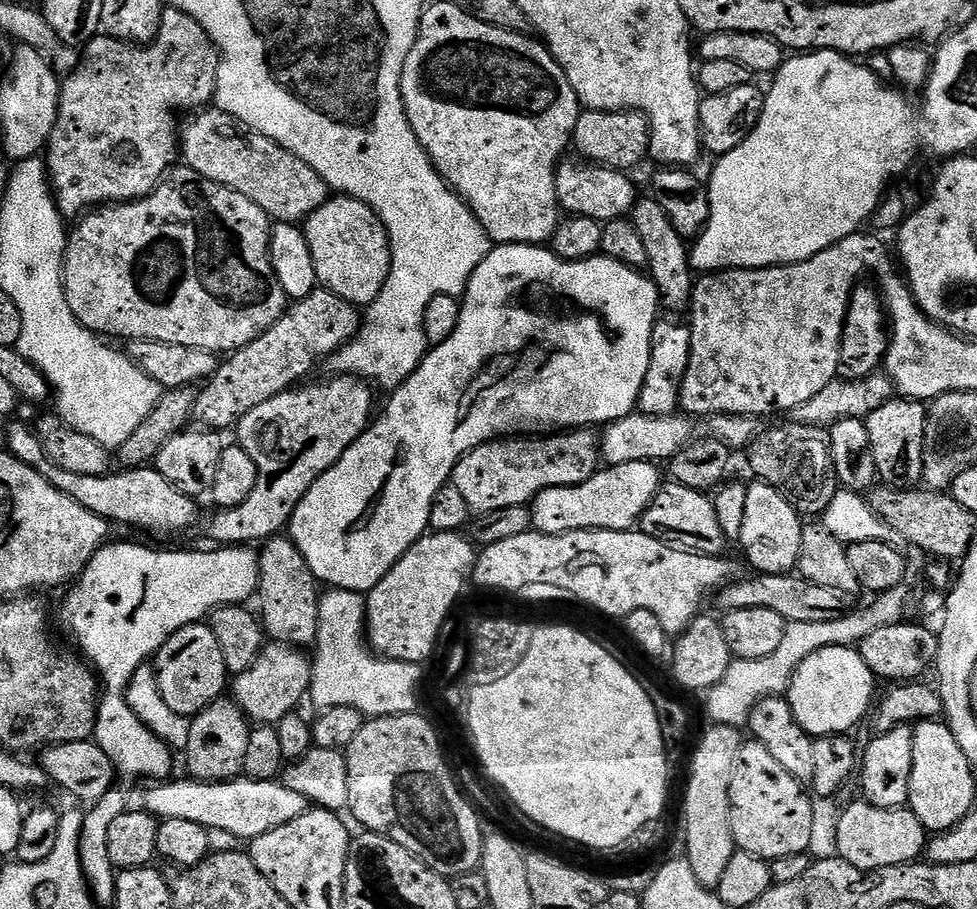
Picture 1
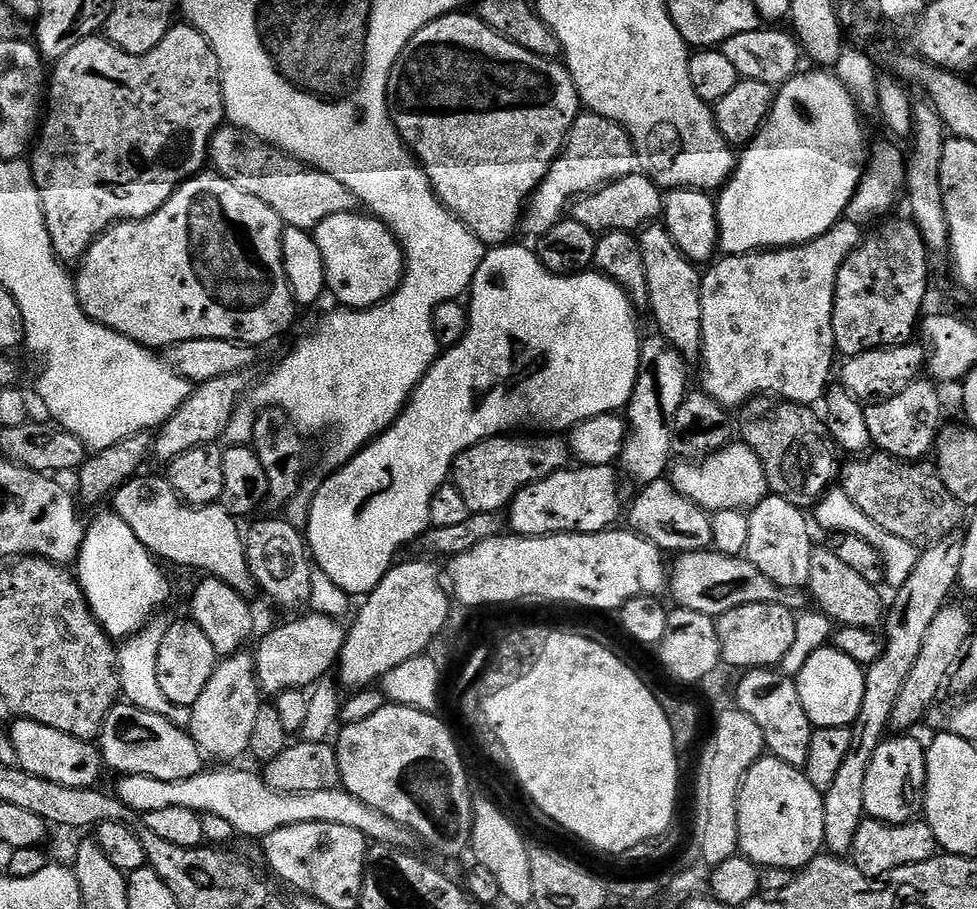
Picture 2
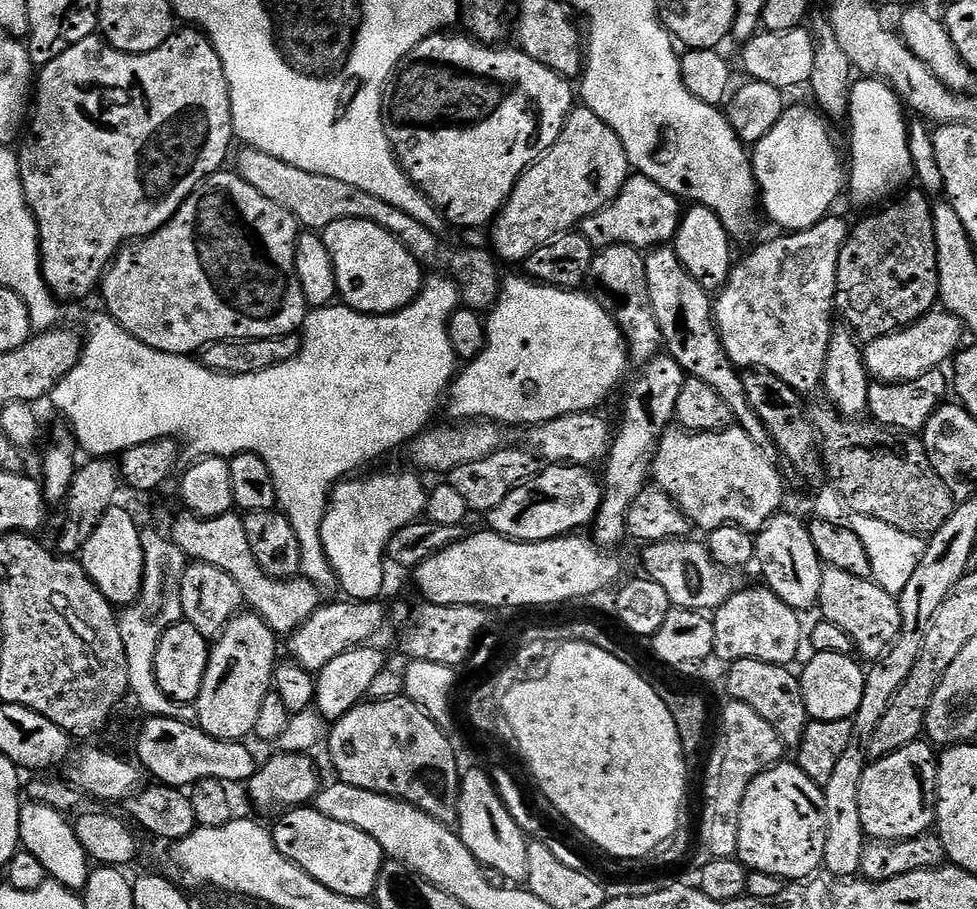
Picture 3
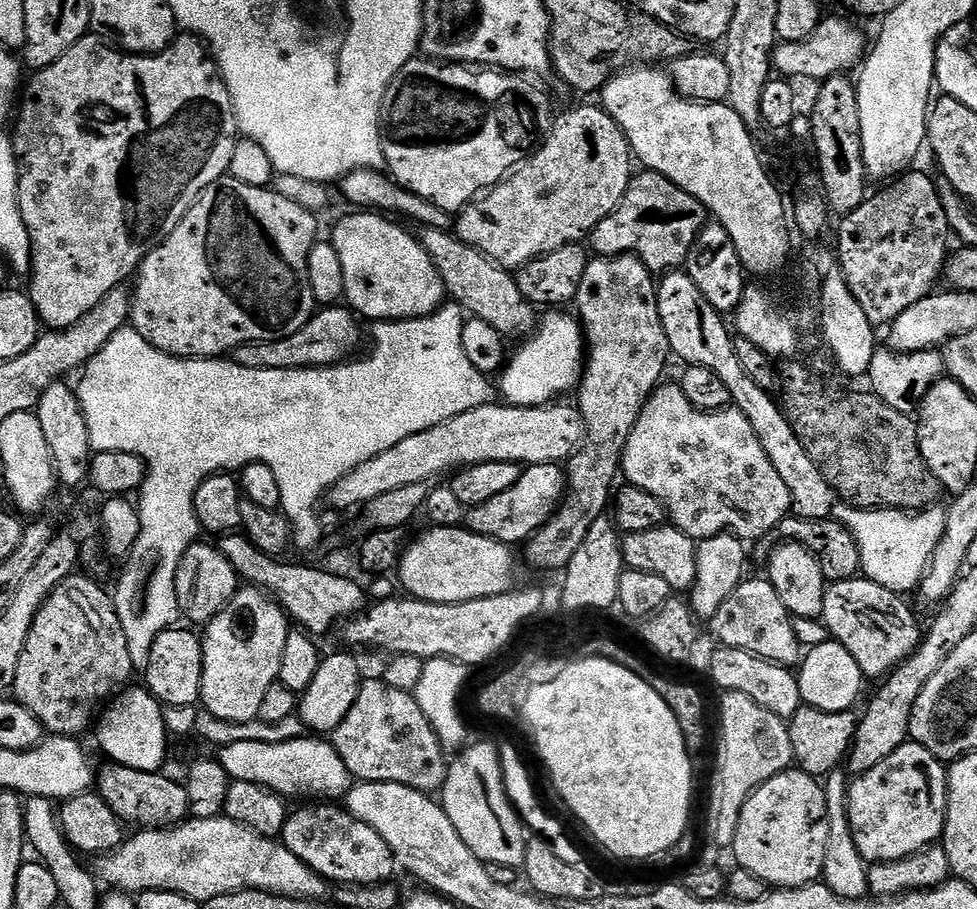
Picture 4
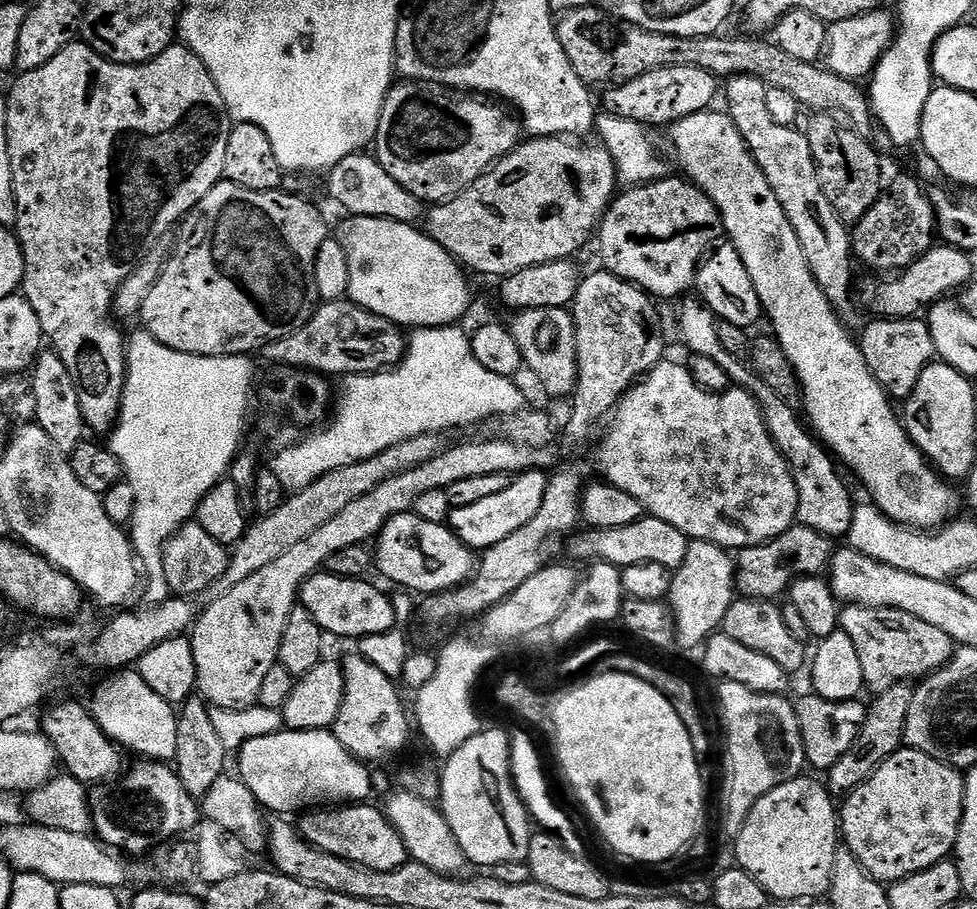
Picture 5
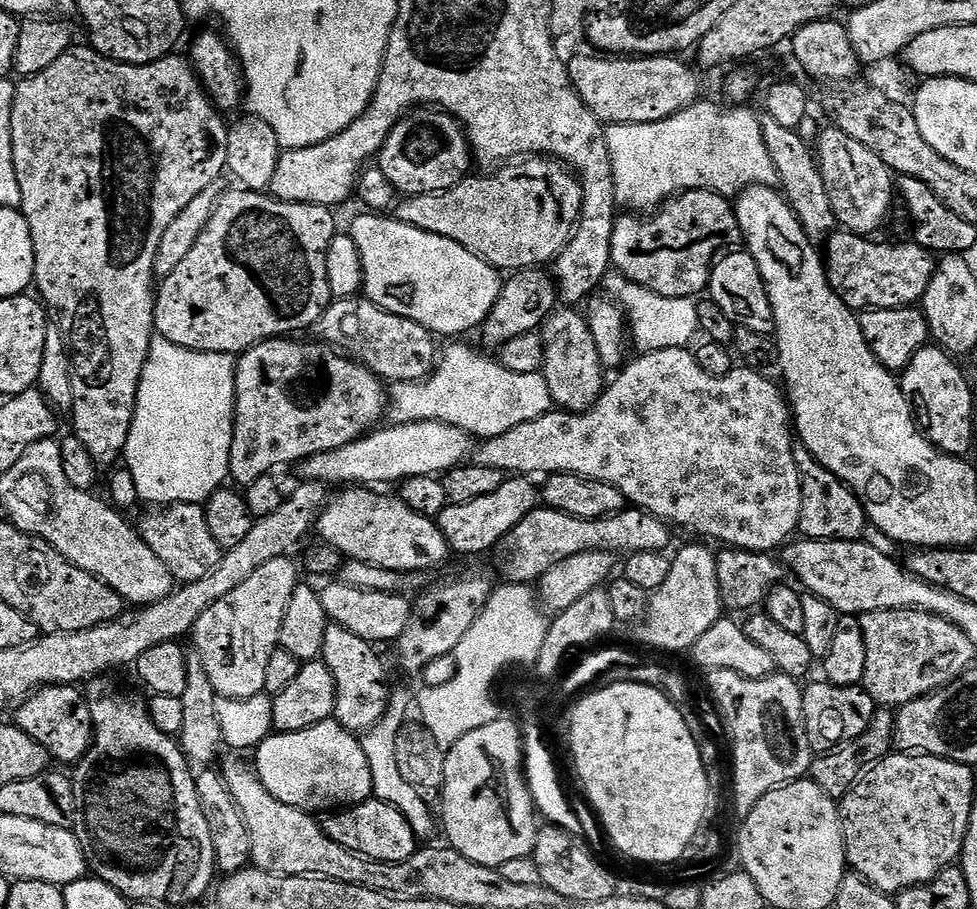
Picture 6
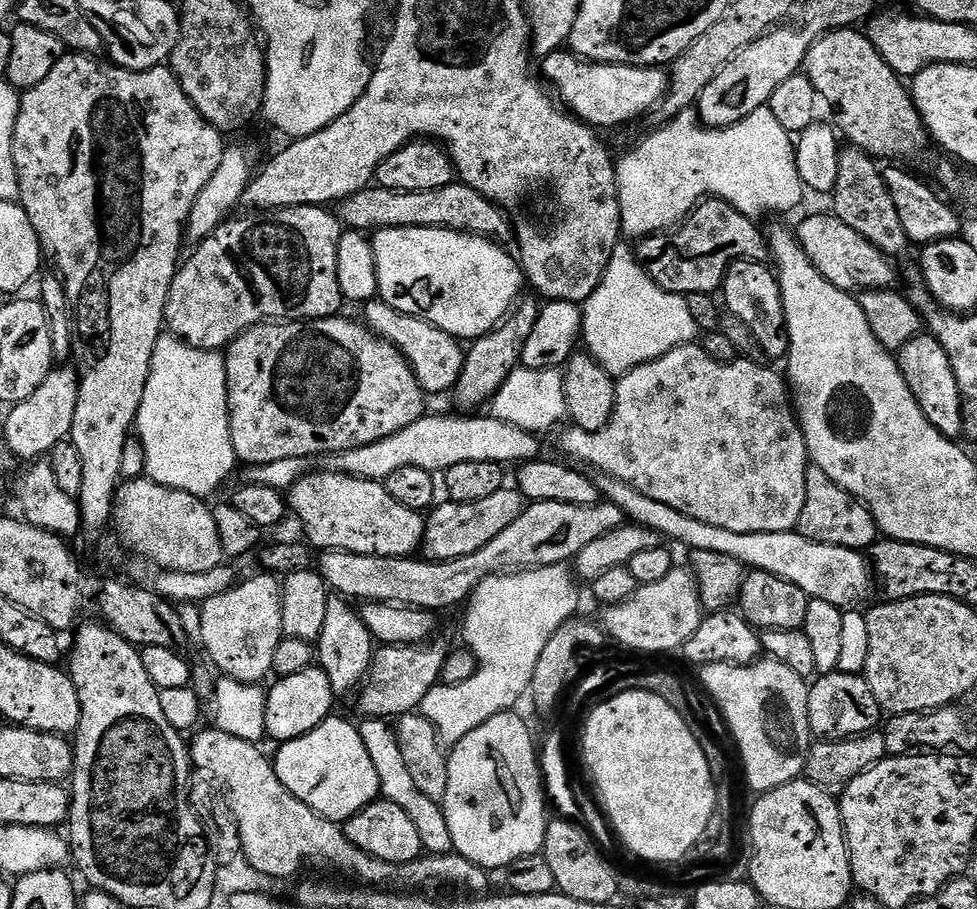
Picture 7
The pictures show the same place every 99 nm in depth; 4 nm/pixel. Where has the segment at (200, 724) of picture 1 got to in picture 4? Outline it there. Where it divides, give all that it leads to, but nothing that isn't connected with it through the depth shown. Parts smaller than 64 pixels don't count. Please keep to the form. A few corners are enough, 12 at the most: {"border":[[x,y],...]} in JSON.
{"border":[[241,587],[202,632],[202,709],[255,721],[288,617]]}

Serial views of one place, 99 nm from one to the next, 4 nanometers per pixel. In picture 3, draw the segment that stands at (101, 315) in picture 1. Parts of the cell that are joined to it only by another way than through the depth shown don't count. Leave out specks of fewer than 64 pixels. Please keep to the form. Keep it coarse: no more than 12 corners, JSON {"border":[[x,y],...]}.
{"border":[[208,176],[98,292],[192,356],[310,311],[290,210]]}

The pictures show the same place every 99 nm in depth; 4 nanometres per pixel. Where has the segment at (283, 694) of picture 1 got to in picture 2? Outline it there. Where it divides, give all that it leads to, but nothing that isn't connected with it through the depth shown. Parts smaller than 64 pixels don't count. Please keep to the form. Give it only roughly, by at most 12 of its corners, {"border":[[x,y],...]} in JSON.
{"border":[[320,612],[254,648],[261,693],[308,690],[337,667],[345,625]]}

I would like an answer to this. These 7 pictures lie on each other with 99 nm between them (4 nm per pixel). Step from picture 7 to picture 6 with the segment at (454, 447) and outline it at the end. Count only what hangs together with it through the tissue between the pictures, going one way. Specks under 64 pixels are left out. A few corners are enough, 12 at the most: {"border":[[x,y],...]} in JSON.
{"border":[[449,424],[374,430],[306,457],[299,479],[396,486],[465,463],[473,437]]}

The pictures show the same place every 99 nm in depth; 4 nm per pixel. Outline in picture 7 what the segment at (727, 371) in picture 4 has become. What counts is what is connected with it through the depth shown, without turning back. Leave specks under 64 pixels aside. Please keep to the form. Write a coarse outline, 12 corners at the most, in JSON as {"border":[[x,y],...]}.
{"border":[[809,467],[798,530],[810,542],[871,549],[870,510]]}

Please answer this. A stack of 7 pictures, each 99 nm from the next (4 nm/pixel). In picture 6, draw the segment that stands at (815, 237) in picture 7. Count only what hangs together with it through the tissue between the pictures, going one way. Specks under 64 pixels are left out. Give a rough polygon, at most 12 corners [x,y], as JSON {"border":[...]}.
{"border":[[837,230],[822,259],[857,314],[919,305],[938,264],[915,242]]}

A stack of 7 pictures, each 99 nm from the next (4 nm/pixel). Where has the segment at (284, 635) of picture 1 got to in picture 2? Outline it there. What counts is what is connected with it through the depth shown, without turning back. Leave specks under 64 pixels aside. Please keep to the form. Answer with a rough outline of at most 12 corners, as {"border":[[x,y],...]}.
{"border":[[266,518],[245,535],[257,587],[286,610],[312,594],[303,533]]}

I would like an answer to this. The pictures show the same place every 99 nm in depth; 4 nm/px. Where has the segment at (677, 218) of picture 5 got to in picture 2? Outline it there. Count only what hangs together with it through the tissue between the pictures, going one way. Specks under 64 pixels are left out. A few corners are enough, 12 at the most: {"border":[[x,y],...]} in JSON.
{"border":[[639,170],[581,196],[571,219],[590,231],[639,233],[664,192]]}

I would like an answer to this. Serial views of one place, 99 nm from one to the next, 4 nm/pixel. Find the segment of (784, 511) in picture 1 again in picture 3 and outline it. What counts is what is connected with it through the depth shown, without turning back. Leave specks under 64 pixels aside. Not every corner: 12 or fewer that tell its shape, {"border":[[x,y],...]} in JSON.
{"border":[[770,517],[755,537],[763,583],[815,609],[825,565],[809,525]]}

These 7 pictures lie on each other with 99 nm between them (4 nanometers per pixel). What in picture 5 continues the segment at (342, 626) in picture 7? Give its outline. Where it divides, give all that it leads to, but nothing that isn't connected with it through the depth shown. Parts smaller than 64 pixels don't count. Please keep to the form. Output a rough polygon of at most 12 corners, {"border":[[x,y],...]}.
{"border":[[359,654],[342,660],[330,729],[357,760],[388,760],[414,728],[397,681]]}

